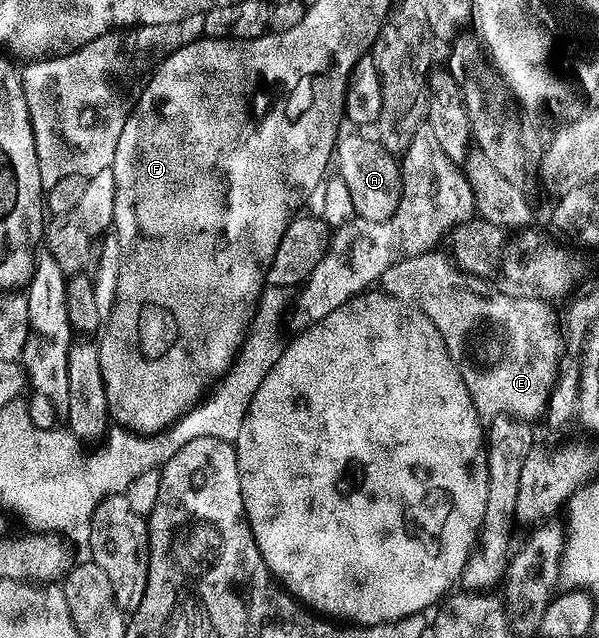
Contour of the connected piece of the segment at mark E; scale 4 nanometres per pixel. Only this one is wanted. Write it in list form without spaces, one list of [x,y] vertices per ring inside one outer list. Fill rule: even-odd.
[[[432,252],[401,260],[393,268],[385,268],[378,289],[389,298],[415,306],[433,322],[484,419],[508,414],[535,420],[546,411],[559,370],[560,319],[555,319],[551,306],[541,299],[513,299],[498,292],[482,294],[467,274],[444,258]]]

